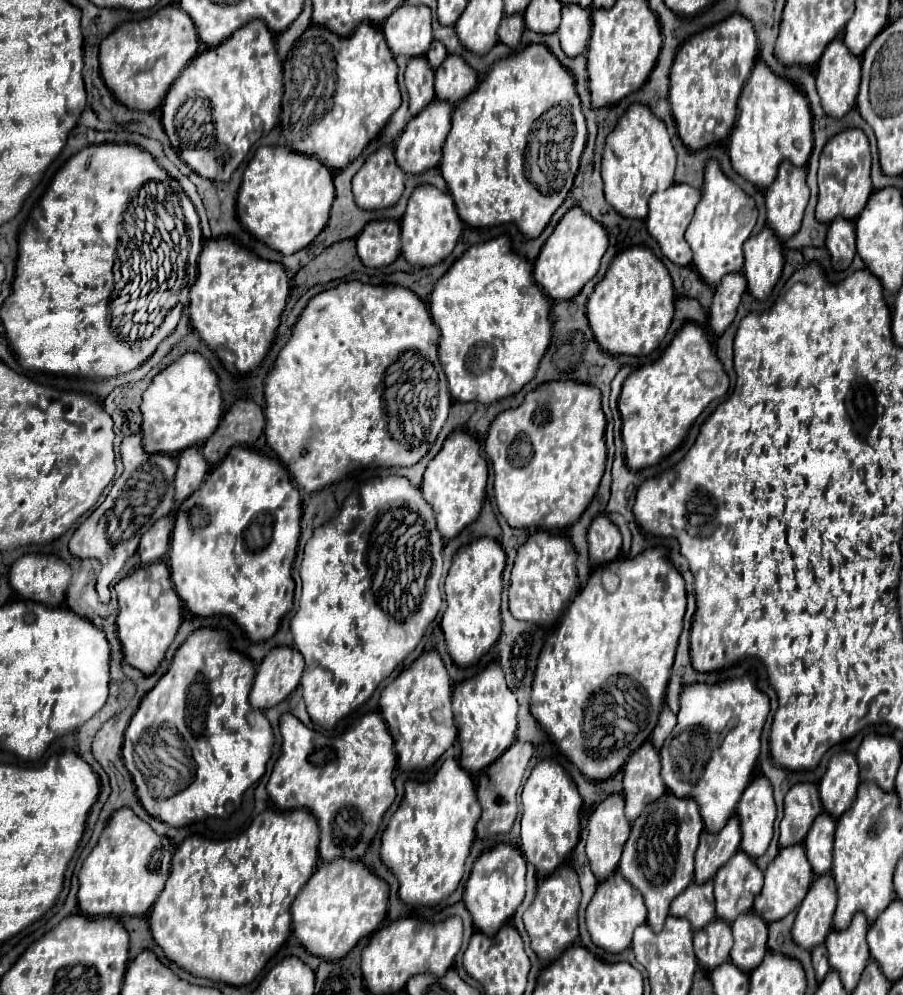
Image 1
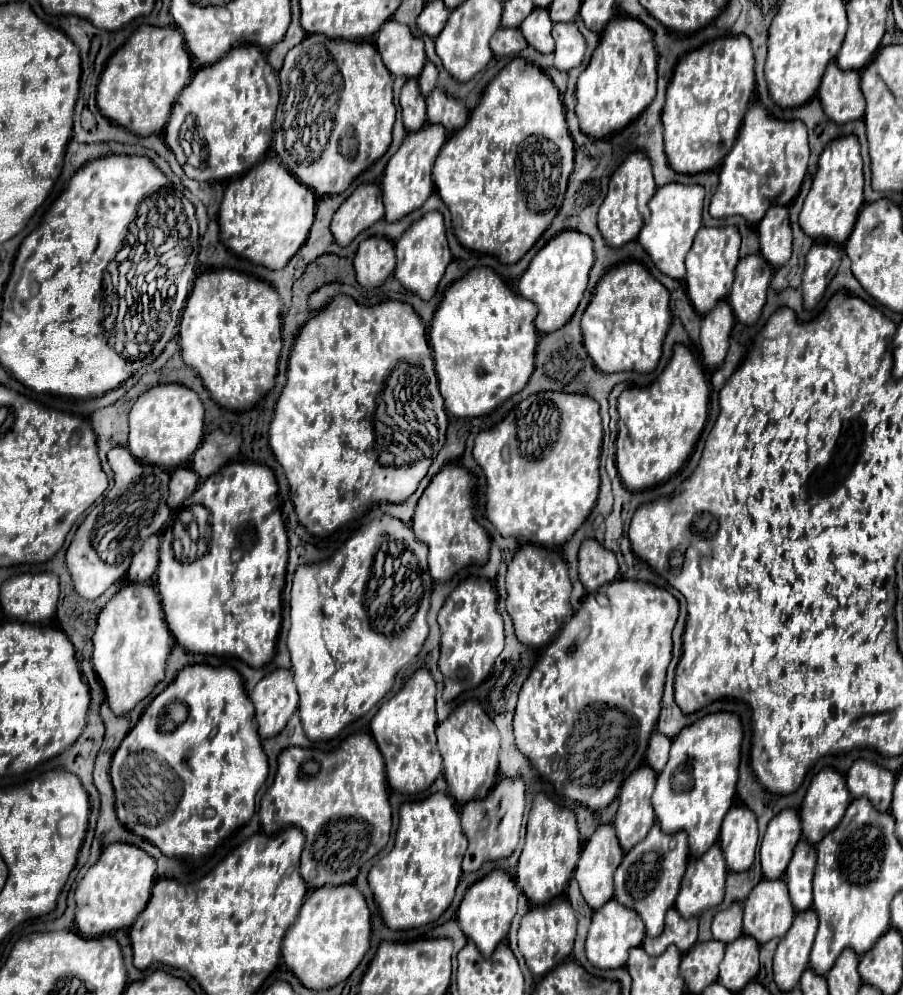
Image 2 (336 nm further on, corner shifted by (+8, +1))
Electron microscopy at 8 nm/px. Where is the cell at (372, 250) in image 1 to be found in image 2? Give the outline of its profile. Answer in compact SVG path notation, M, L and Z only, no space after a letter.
M369 237L361 241L355 255L357 281L365 289L373 289L385 283L395 269L395 247L385 237Z

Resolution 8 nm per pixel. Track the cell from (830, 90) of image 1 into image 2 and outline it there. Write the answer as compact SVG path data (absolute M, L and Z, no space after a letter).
M829 63L821 87L819 99L825 107L825 115L837 125L861 119L865 113L865 99L859 87L857 71L841 71L837 63Z

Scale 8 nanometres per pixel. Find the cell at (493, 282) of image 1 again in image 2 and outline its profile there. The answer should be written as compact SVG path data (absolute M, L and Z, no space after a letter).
M477 267L455 281L435 311L429 343L435 357L435 373L445 409L455 417L483 417L511 395L519 393L533 369L537 331L533 319L537 307L515 295L489 267Z

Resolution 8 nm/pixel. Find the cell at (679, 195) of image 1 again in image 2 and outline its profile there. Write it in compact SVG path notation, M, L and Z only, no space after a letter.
M669 183L665 187L659 187L655 197L649 201L651 215L639 233L639 243L653 259L655 267L673 279L685 277L685 255L689 253L697 231L701 229L703 199L705 189L701 185Z

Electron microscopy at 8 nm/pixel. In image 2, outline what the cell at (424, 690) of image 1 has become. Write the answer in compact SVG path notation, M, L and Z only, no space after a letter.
M417 669L397 695L385 701L371 719L373 739L385 759L387 783L397 793L421 793L443 771L437 751L437 715L435 715L435 679L427 669Z

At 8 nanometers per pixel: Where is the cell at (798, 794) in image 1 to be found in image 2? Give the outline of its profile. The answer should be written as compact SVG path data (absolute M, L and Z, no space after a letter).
M785 809L769 821L759 851L761 871L765 879L773 881L783 877L799 839L801 839L801 821L797 819L795 809Z

